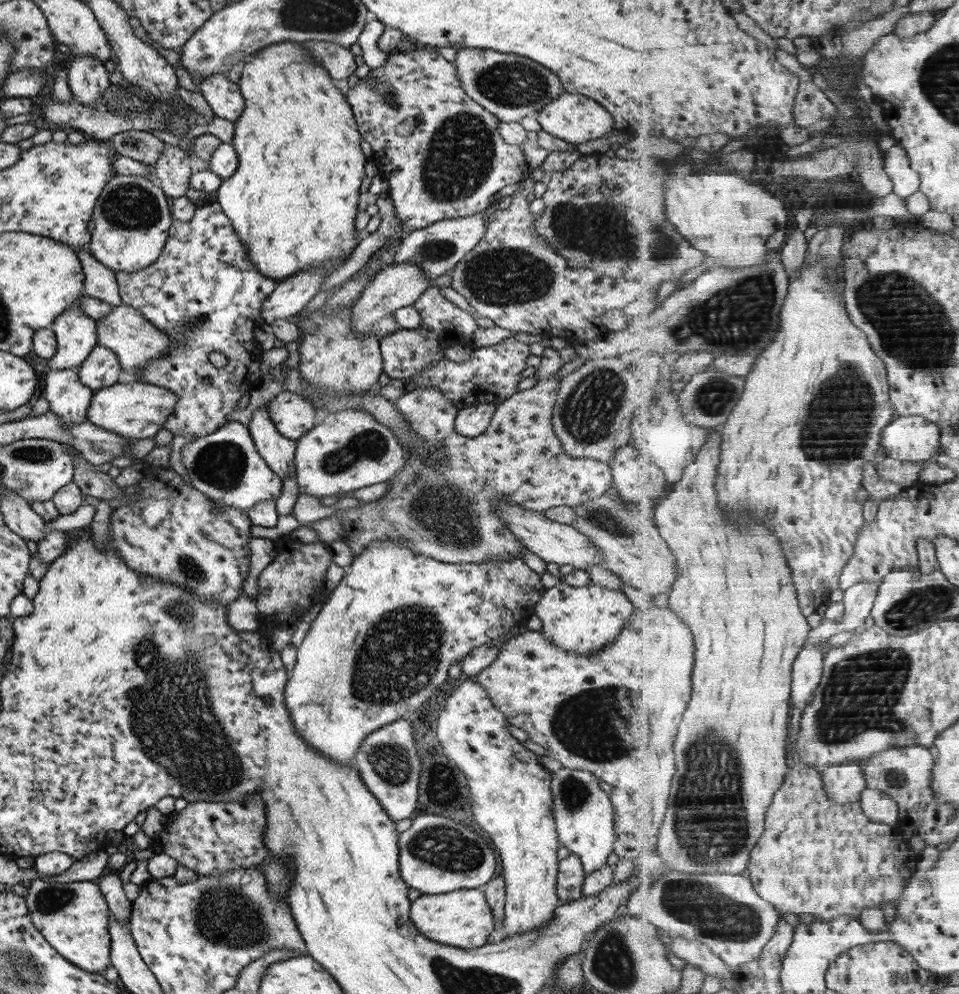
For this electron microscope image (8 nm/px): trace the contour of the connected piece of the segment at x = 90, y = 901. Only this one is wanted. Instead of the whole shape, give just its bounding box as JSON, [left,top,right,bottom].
[24,880,110,974]

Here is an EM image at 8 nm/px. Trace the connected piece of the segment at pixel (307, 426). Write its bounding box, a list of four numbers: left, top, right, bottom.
[265,391,315,441]

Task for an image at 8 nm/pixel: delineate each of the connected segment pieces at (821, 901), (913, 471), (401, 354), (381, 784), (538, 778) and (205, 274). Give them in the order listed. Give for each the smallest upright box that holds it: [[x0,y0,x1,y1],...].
[[748,765,915,921],[876,456,925,490],[379,286,478,386],[354,718,421,822],[435,678,559,937],[114,200,278,438]]

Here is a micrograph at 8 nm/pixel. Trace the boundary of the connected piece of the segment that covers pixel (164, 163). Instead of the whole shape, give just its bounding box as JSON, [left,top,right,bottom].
[151,143,190,198]

